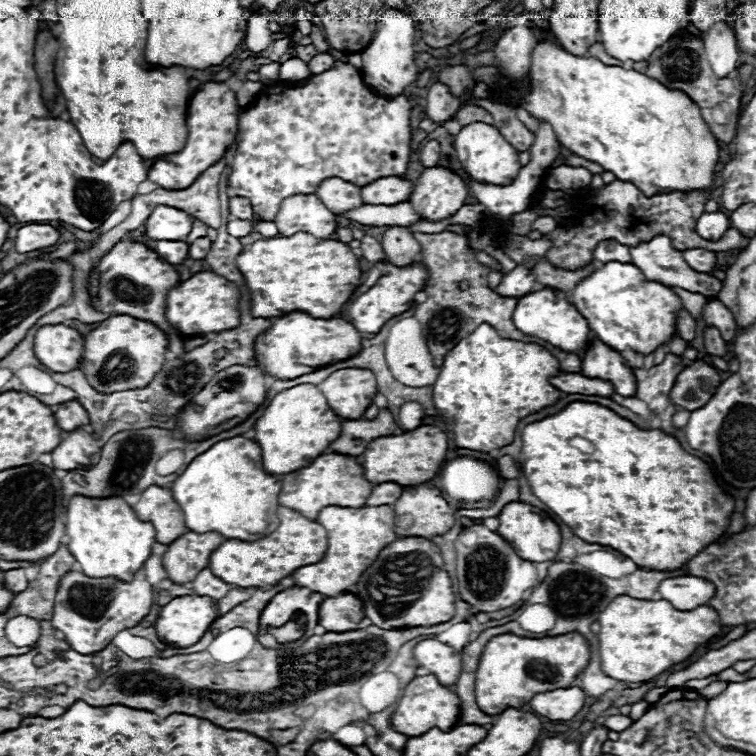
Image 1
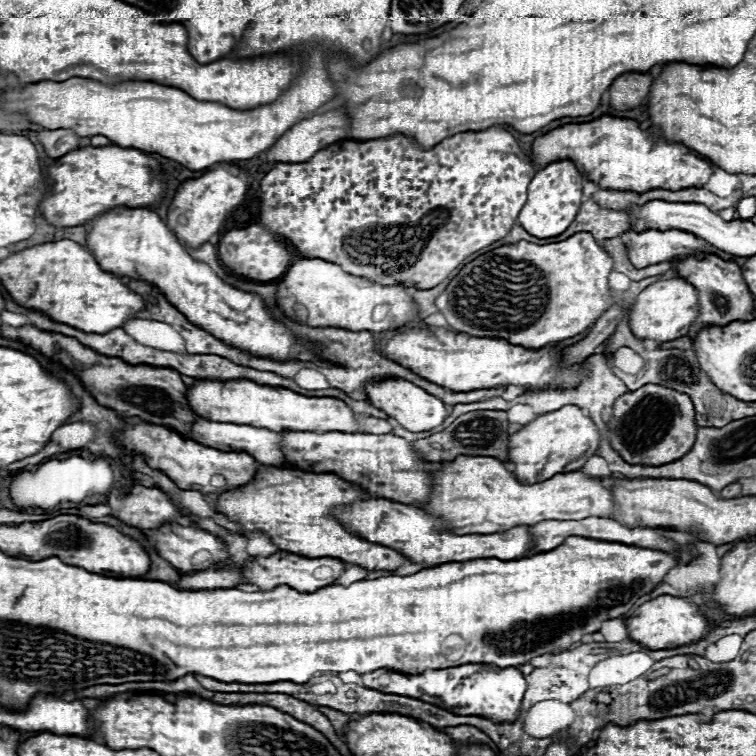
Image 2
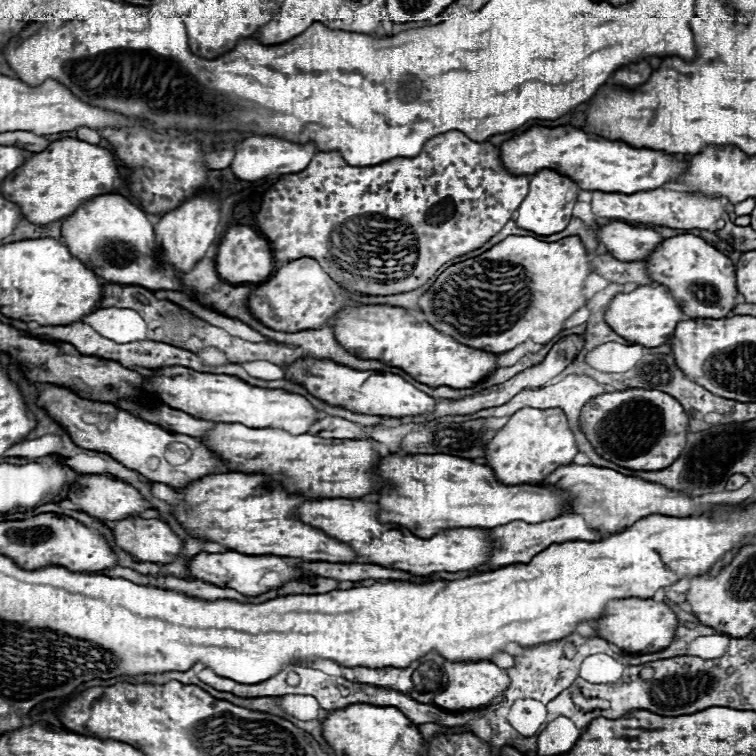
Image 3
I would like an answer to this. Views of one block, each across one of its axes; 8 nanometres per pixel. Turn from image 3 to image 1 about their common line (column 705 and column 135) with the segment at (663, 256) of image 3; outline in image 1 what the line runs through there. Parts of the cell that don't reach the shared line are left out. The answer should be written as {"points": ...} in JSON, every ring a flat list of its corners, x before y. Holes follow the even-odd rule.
{"points":[[120,240,100,258,100,262,92,268,92,274,88,278,88,294,92,298,92,306,96,310,106,314,128,314,138,320,148,320,156,328,160,328,168,338,168,350,176,356,184,354,184,338,182,334,172,328,164,318,166,308,166,294,172,286,176,286,178,272,172,264,162,260,154,250,150,250,146,244,132,242,132,240]]}

